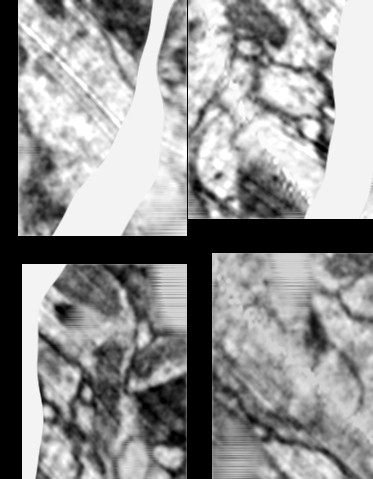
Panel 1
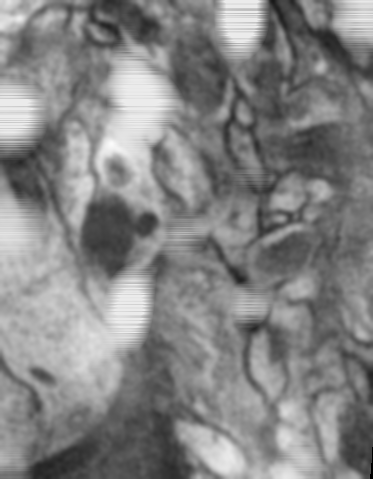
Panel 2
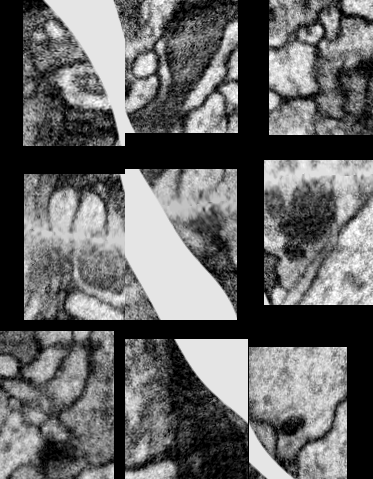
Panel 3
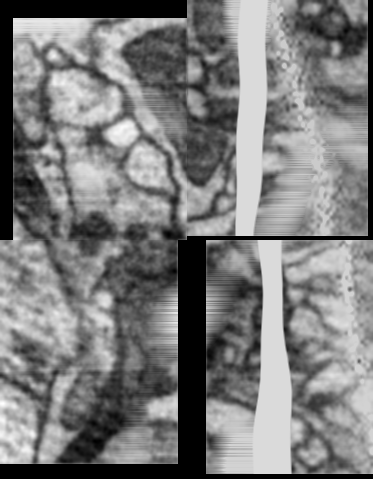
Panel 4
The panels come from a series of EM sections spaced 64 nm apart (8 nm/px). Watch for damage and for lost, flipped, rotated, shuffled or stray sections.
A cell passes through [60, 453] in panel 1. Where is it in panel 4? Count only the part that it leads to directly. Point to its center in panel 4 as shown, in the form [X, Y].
[146, 167]

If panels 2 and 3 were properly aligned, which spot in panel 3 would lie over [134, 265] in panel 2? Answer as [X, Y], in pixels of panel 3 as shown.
[273, 247]

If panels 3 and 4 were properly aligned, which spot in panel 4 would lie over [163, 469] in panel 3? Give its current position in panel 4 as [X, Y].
[210, 409]

